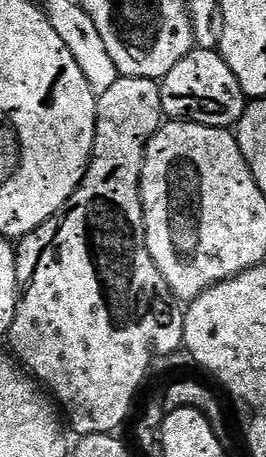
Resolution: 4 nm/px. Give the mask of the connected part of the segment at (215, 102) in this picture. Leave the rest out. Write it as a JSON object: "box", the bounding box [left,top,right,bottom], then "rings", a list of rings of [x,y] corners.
{"box":[159,48,246,128],"rings":[[[193,48],[166,76],[159,79],[162,114],[165,119],[232,128],[244,114],[246,96],[238,76],[230,72],[230,64],[216,50]]]}

